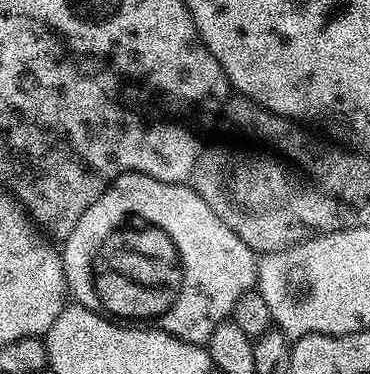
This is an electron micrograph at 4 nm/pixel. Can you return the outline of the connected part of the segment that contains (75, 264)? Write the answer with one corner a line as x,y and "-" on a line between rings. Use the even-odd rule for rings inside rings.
123,173
109,185
107,191
88,208
86,215
78,219
78,227
74,227
74,231
70,231
70,235
62,243
62,260
67,292
71,296
73,293
76,296
73,298
79,304
86,306
90,311
100,313
103,317
115,319
117,322
161,329
164,333
172,333
178,339
195,345
204,345
208,342
214,327
218,327
223,321
233,316
233,309
242,295
257,288
257,254
252,252
249,245
242,243
242,239
238,239
238,235
234,235
234,231
230,231
230,227
226,227
226,223
222,223
222,219
218,219
218,215
214,215
210,207
206,207
206,199
199,197
191,184
162,183
145,173

